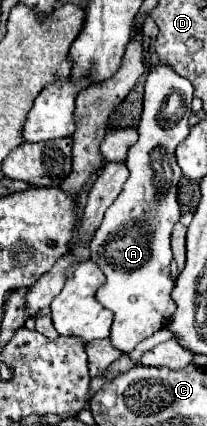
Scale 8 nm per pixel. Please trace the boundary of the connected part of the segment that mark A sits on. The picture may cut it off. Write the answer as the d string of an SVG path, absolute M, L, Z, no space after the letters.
M159 64L149 72L145 80L143 114L137 124L139 140L131 146L125 162L131 176L121 196L107 208L103 224L89 244L91 260L105 274L105 282L97 290L97 300L115 314L109 340L121 352L131 352L141 340L165 328L175 312L175 302L171 298L175 282L169 274L169 238L173 224L181 216L177 182L183 176L175 160L175 150L189 134L187 118L191 114L191 100L191 82L175 74L169 66Z

